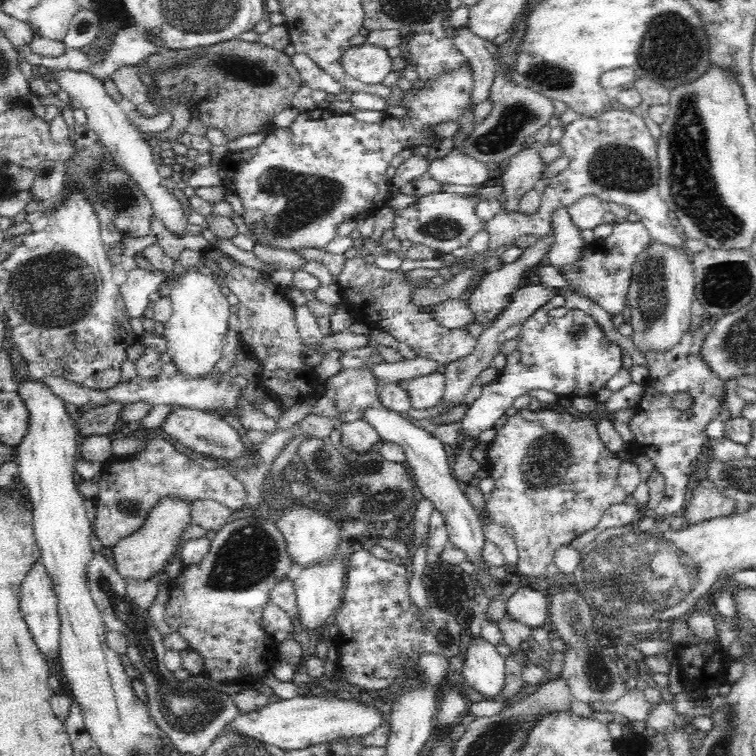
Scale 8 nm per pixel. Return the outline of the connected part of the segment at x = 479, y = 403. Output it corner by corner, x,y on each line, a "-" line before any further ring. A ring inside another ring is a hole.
556,295
534,312
522,326
517,349
506,356
506,366
492,383
484,386
480,398
468,407
458,421
460,438
458,444
472,442
480,432
492,428
503,413
513,406
516,398
532,390
543,389
560,398
589,397
605,388
623,368
621,348
613,344
598,323
580,309
569,309
564,316
550,316
550,310
562,308
566,298

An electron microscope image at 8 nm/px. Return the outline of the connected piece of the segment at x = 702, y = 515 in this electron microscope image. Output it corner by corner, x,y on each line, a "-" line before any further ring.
697,480
696,488
685,504
685,518
690,523
736,512
736,501
720,494
709,480

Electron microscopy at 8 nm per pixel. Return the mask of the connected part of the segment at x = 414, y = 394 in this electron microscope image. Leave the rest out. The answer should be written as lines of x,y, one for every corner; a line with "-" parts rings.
436,372
416,378
405,385
411,407
430,408
441,404
445,392
445,374

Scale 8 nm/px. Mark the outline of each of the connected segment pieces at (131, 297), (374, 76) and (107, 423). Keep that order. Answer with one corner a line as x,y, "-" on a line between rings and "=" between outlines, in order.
133,268
126,271
126,281
119,286
130,318
144,318
149,296
156,293
161,282
170,278
168,271
=
368,43
349,46
339,58
342,70
353,79
380,86
385,76
396,67
387,49
=
110,402
104,406
88,409
86,414
76,420
78,434
85,437
91,434
108,434
115,432
120,423
120,412
127,404

